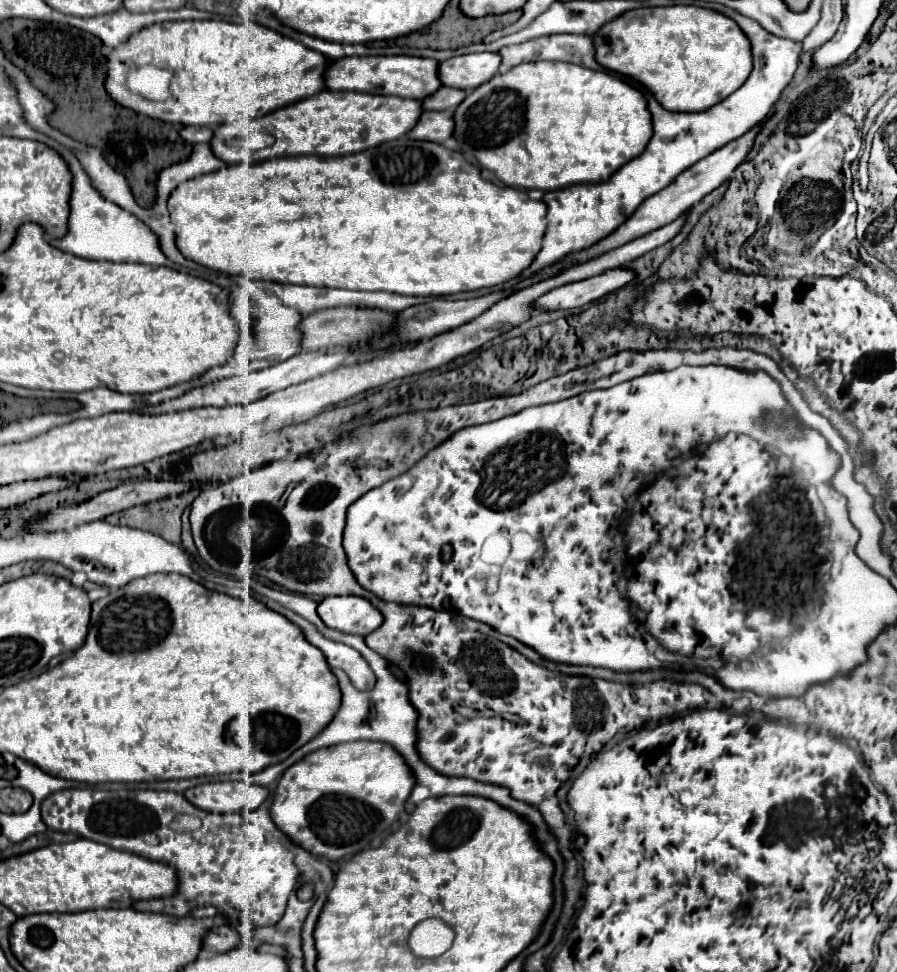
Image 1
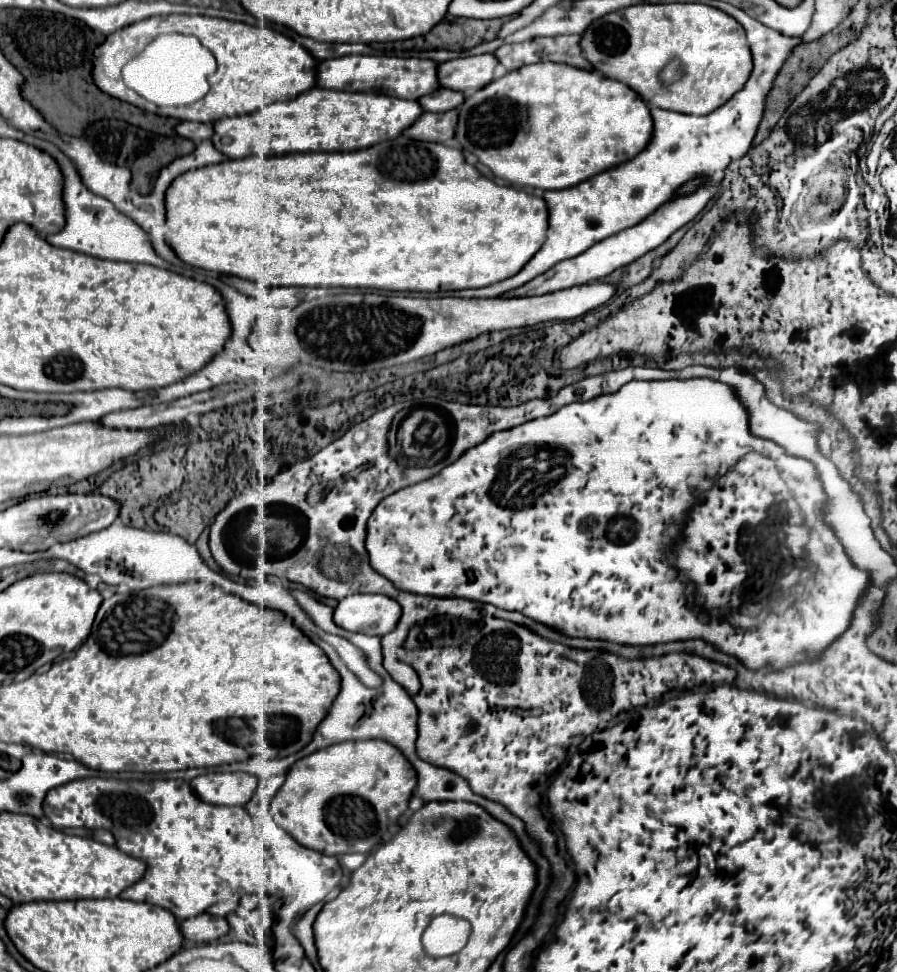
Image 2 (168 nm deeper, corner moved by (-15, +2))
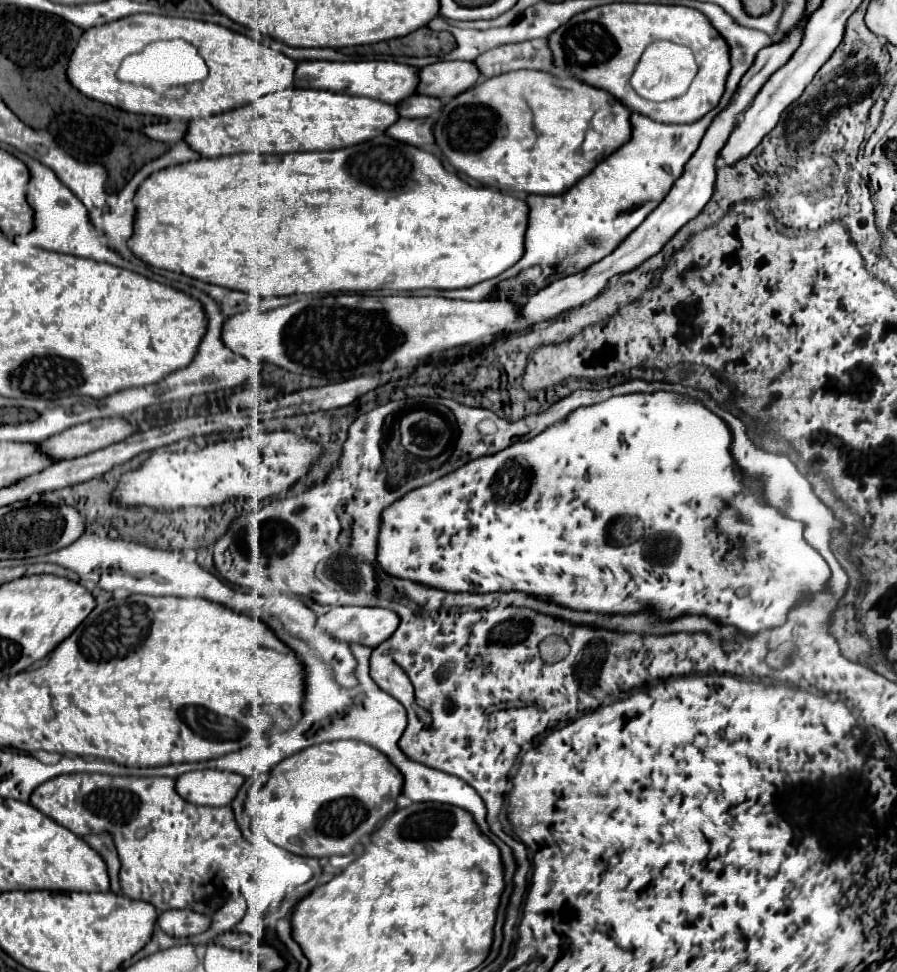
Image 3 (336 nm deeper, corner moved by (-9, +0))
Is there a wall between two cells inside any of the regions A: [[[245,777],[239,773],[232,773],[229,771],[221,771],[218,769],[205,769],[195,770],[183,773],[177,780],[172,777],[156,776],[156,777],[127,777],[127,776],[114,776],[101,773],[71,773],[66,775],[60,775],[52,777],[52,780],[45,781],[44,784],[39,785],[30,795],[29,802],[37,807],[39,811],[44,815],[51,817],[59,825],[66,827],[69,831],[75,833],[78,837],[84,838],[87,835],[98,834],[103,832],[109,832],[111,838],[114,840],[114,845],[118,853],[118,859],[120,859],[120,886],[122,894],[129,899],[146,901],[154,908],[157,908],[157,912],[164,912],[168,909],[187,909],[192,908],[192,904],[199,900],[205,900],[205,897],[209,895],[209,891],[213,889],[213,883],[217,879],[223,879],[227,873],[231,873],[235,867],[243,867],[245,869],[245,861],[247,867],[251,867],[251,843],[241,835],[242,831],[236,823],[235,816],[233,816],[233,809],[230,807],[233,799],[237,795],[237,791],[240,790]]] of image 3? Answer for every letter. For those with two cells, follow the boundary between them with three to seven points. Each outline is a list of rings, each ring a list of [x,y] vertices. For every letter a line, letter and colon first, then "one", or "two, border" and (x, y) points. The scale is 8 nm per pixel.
A: two, border (176, 780), (174, 783), (176, 792), (189, 802), (211, 806), (229, 805)

